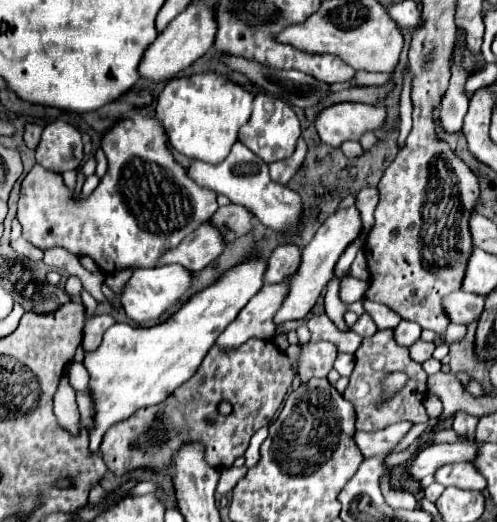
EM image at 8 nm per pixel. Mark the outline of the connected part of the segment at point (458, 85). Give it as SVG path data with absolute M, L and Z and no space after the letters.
M455 67L455 75L451 75L449 89L439 107L437 125L439 131L443 133L459 133L463 129L463 117L469 107L469 99L463 93L463 85L467 77L469 75L465 71L459 71L459 67Z

